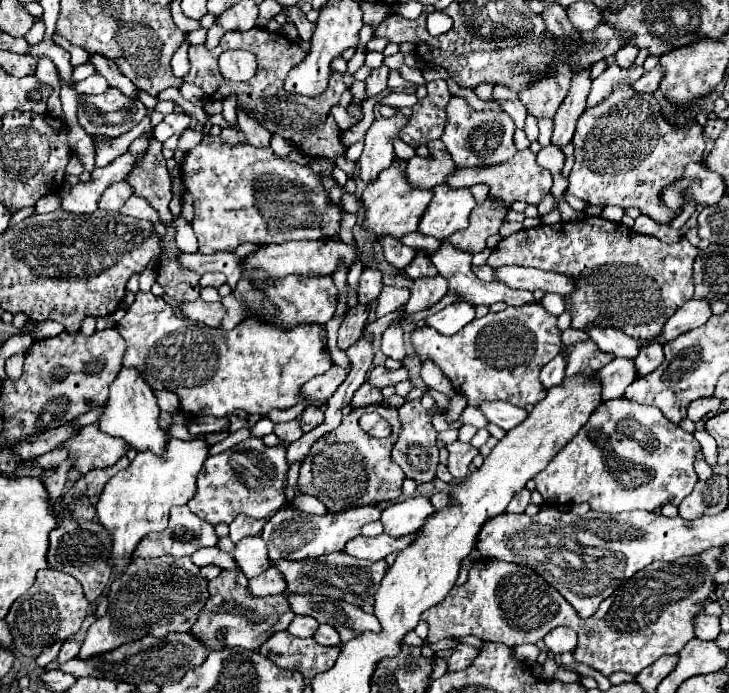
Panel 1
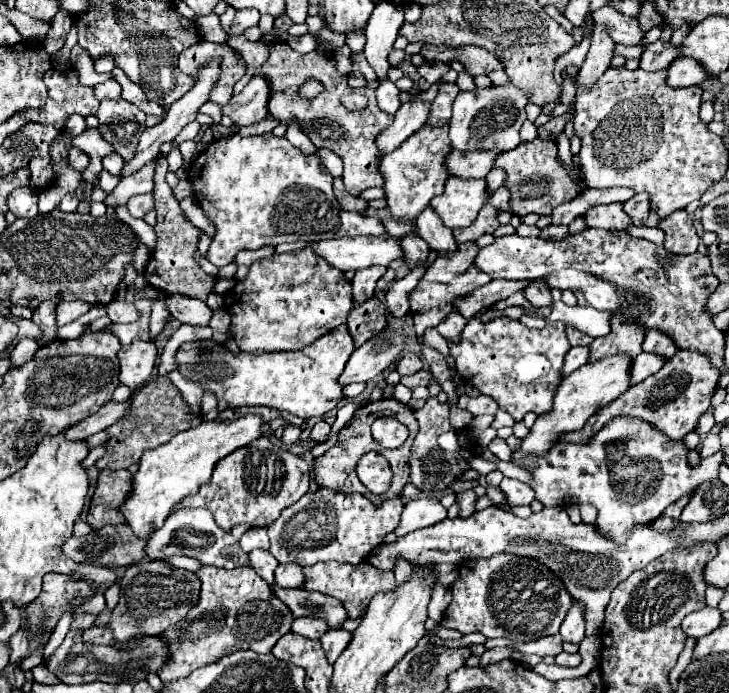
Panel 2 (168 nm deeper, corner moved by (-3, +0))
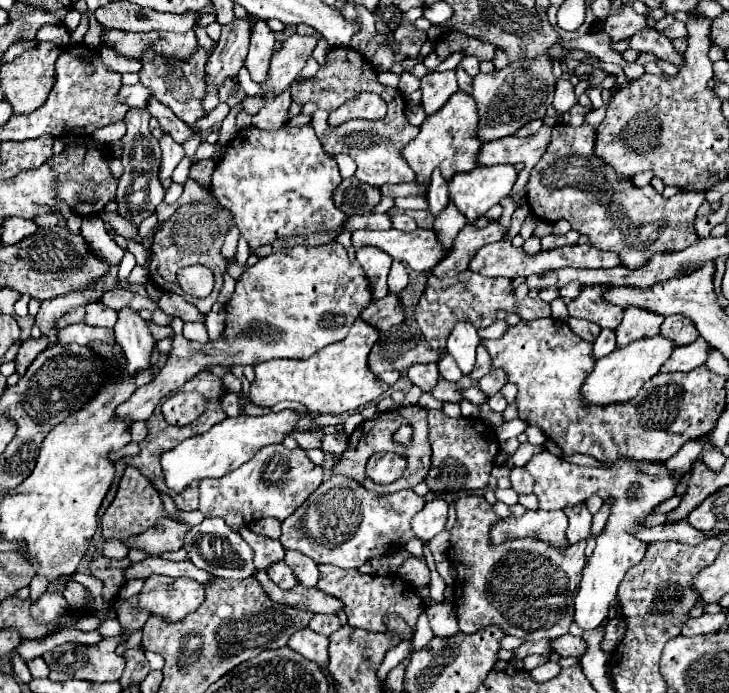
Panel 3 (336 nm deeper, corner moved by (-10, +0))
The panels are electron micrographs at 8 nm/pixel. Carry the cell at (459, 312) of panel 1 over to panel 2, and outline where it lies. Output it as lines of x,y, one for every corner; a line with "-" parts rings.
451,311
439,325
437,325
437,331
445,337
445,339
461,339
461,329
465,327
467,319
461,315
461,311

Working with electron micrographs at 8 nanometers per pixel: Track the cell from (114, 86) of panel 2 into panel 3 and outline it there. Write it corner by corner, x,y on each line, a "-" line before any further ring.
136,83
136,85
122,85
120,89
120,95
118,99
130,107
138,107
138,109
144,109
148,105
152,97
152,91
148,87
144,87
142,83

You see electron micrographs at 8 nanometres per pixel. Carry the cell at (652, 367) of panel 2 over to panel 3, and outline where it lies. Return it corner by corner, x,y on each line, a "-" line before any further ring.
698,337
690,345
676,347
676,351
668,359
668,363
664,363
660,373
672,373
672,371
688,373
688,371
704,365
708,359
708,353
710,353
710,343
704,337

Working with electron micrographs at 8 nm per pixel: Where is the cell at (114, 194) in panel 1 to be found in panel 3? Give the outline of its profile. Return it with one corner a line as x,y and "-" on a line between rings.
168,133
160,139
162,149
162,167
160,167
160,181
170,179
176,165
184,159
184,147
180,147

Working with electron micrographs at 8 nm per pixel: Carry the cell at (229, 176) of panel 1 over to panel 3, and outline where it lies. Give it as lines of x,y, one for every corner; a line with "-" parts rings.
286,123
278,131
248,127
238,131
212,175
212,195
230,209
252,251
278,237
336,231
346,215
332,203
332,191
342,177
338,163
326,151
310,125

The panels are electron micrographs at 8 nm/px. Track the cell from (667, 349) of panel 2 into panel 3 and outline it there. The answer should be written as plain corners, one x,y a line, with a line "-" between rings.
670,315
660,327
662,335
668,335
668,339
676,339
676,345
688,345
698,339
698,331
692,325
692,321
684,315

